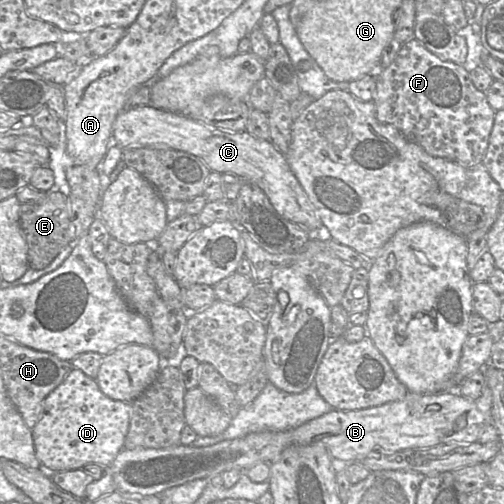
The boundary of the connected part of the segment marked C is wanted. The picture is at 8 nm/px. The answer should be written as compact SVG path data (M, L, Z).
M150 105L126 108L115 119L112 138L122 150L128 147L171 148L195 155L203 160L211 172L231 173L241 180L255 183L268 197L275 210L285 219L297 223L308 231L319 229L323 224L308 195L291 170L286 156L270 140L258 139L247 131L229 132L192 120L180 113L156 109Z

